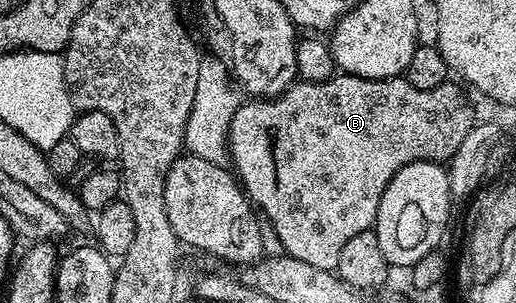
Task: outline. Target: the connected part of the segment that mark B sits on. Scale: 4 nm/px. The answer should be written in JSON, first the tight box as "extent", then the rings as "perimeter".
{"extent":[229,74,475,271],"perimeter":[[[334,74],[327,82],[295,82],[282,96],[275,96],[271,100],[253,98],[242,103],[237,109],[234,117],[231,118],[229,132],[229,154],[231,157],[231,168],[235,173],[240,185],[245,190],[246,196],[263,215],[270,220],[274,227],[275,234],[284,248],[284,255],[299,258],[299,262],[307,262],[310,266],[319,266],[319,270],[334,271],[339,262],[339,250],[347,246],[349,238],[355,238],[355,234],[370,231],[376,225],[379,202],[383,198],[383,190],[395,178],[395,174],[403,166],[431,160],[434,162],[448,162],[459,146],[463,138],[470,134],[475,125],[473,108],[469,100],[453,85],[453,82],[446,82],[435,86],[435,90],[415,90],[411,82],[406,80],[404,75],[383,78],[382,80],[368,80],[348,74]]]}

